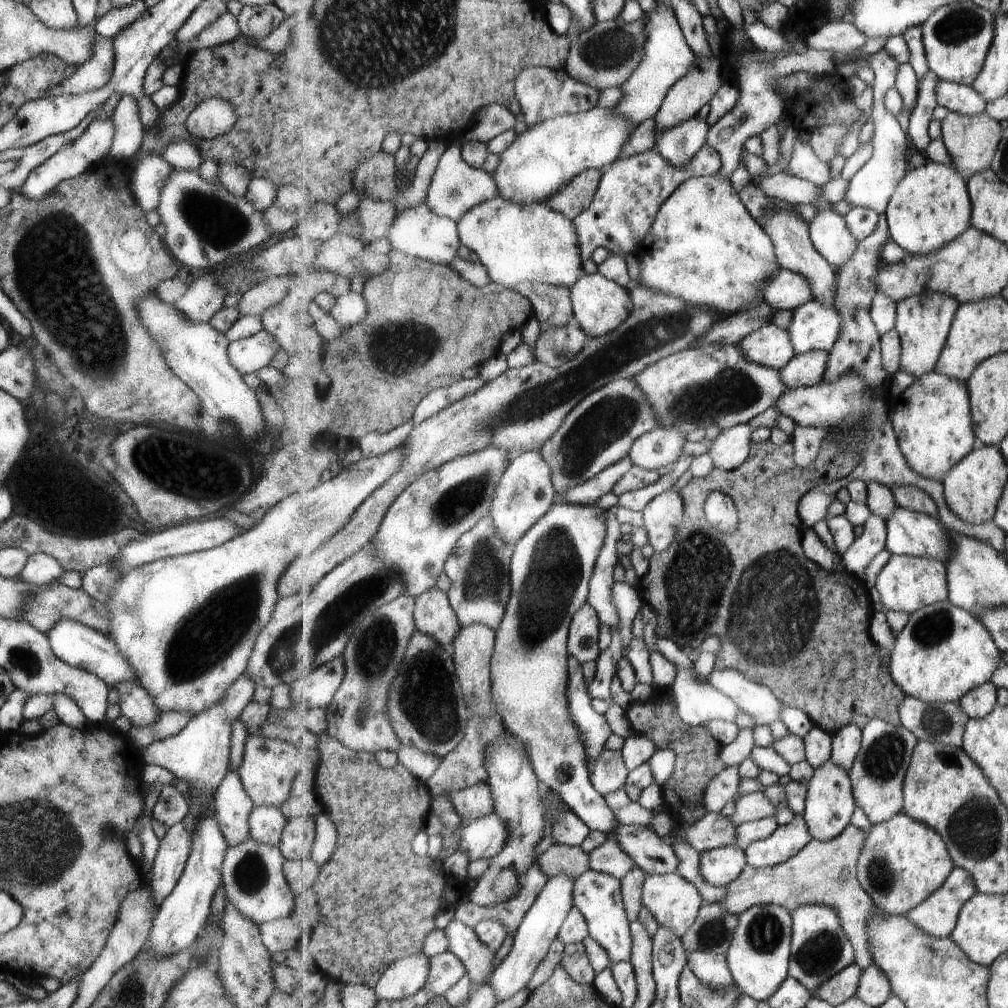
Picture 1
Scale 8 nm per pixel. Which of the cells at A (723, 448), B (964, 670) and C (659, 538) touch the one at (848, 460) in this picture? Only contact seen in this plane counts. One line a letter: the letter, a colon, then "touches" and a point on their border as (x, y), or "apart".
A: touches (742, 464)
B: touches (896, 683)
C: touches (678, 528)

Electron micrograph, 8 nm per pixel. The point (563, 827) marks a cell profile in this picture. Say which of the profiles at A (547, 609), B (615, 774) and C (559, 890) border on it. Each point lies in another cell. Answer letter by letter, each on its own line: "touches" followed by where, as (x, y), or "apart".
A: touches (579, 817)
B: apart
C: apart

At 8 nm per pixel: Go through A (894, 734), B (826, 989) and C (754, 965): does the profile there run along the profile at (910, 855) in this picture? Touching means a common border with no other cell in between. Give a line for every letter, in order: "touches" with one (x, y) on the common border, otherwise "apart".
A: touches (887, 819)
B: apart
C: apart

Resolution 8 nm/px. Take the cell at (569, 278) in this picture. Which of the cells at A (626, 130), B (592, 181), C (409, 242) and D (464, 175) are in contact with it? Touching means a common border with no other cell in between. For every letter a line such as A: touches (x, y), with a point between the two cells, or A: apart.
A: touches (519, 203)
B: touches (557, 211)
C: touches (459, 234)
D: touches (474, 207)

